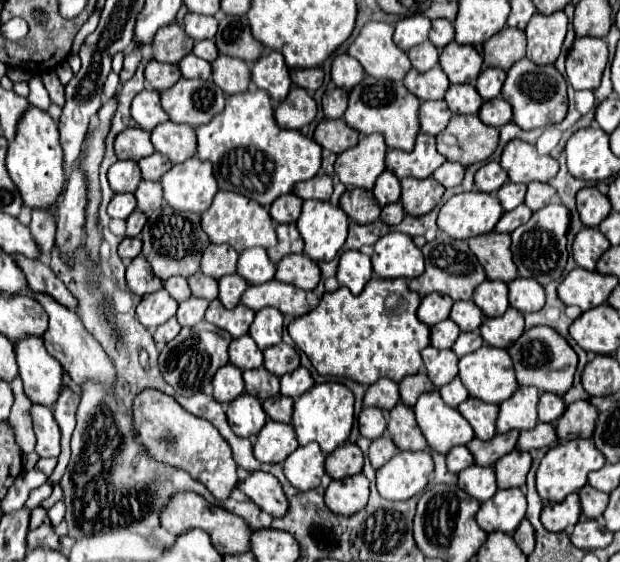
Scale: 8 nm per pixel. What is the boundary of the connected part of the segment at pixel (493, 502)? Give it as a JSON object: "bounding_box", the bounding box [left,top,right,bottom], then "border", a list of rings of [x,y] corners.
{"bounding_box":[477,488,527,534],"border":[[[519,488],[499,490],[493,498],[481,504],[477,512],[477,522],[485,532],[505,532],[513,534],[521,520],[525,518],[527,500]]]}

